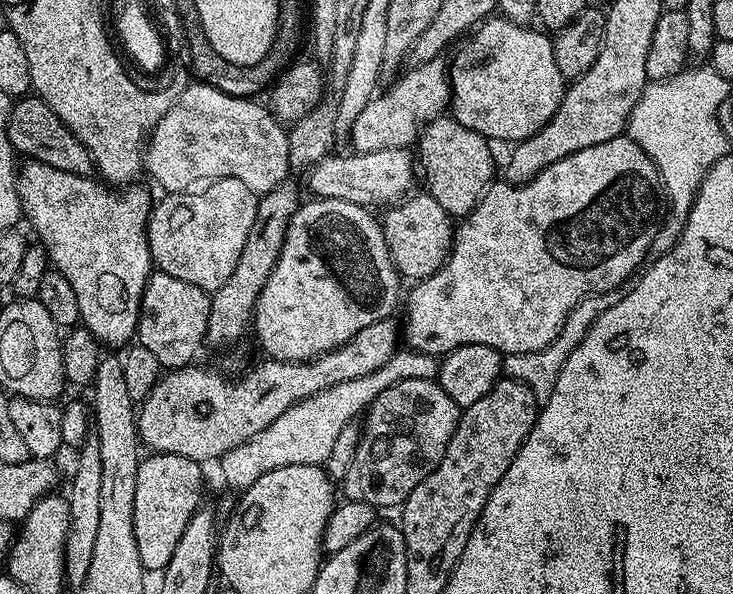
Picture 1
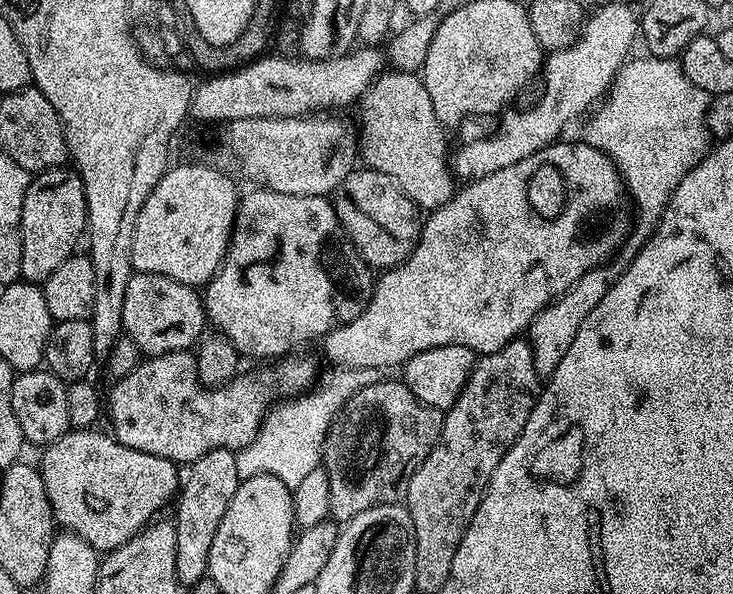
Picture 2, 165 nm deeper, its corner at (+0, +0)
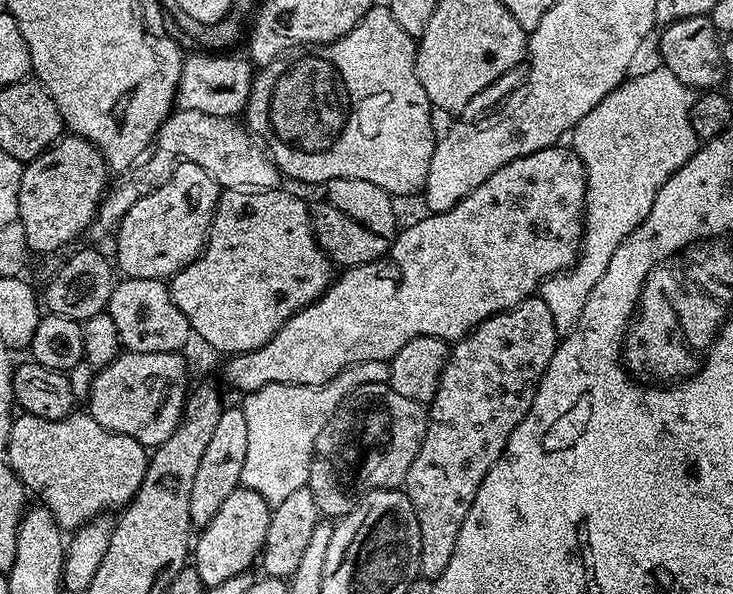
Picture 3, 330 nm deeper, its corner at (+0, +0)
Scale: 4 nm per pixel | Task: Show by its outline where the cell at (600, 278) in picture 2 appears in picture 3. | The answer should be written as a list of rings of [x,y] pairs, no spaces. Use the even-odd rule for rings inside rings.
[[[657,66],[641,76],[633,75],[625,79],[613,92],[606,94],[586,118],[577,122],[570,133],[570,147],[576,157],[584,164],[586,174],[586,190],[584,191],[584,230],[580,242],[580,250],[570,267],[548,276],[538,285],[540,299],[550,306],[550,314],[554,317],[557,333],[567,334],[575,328],[580,312],[586,306],[586,298],[590,298],[590,290],[598,286],[598,278],[606,274],[606,266],[610,266],[610,258],[614,258],[614,250],[632,231],[650,214],[650,206],[654,206],[654,198],[658,198],[658,190],[694,155],[698,141],[690,126],[690,110],[694,99],[693,89],[684,85],[668,68]]]

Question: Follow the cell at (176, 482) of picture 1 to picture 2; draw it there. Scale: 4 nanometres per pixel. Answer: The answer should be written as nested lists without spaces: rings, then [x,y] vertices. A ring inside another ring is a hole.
[[[91,428],[69,430],[62,438],[58,438],[58,442],[47,445],[41,451],[44,453],[38,459],[38,467],[57,525],[65,532],[78,534],[78,538],[86,538],[86,542],[90,542],[97,553],[107,554],[130,542],[163,513],[160,511],[167,504],[169,507],[175,501],[182,483],[182,472],[173,460],[127,448],[118,444],[115,436],[100,431]]]

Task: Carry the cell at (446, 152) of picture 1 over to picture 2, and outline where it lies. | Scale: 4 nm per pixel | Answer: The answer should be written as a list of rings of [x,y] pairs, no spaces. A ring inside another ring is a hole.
[[[385,70],[360,97],[358,156],[367,167],[386,174],[421,210],[440,208],[454,191],[450,148],[444,125],[438,122],[430,94],[415,72]]]

